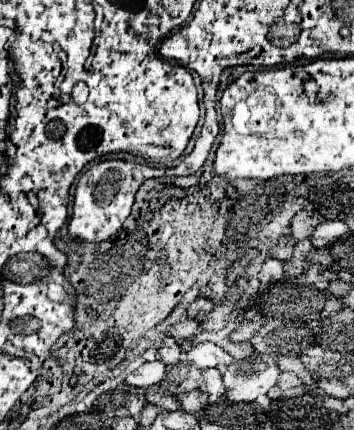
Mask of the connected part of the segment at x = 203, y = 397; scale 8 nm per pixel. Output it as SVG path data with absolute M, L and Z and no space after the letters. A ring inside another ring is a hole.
M199 389L181 395L181 407L183 407L185 411L189 411L189 413L201 411L205 403L207 403L207 393L203 393L203 391L199 391Z

